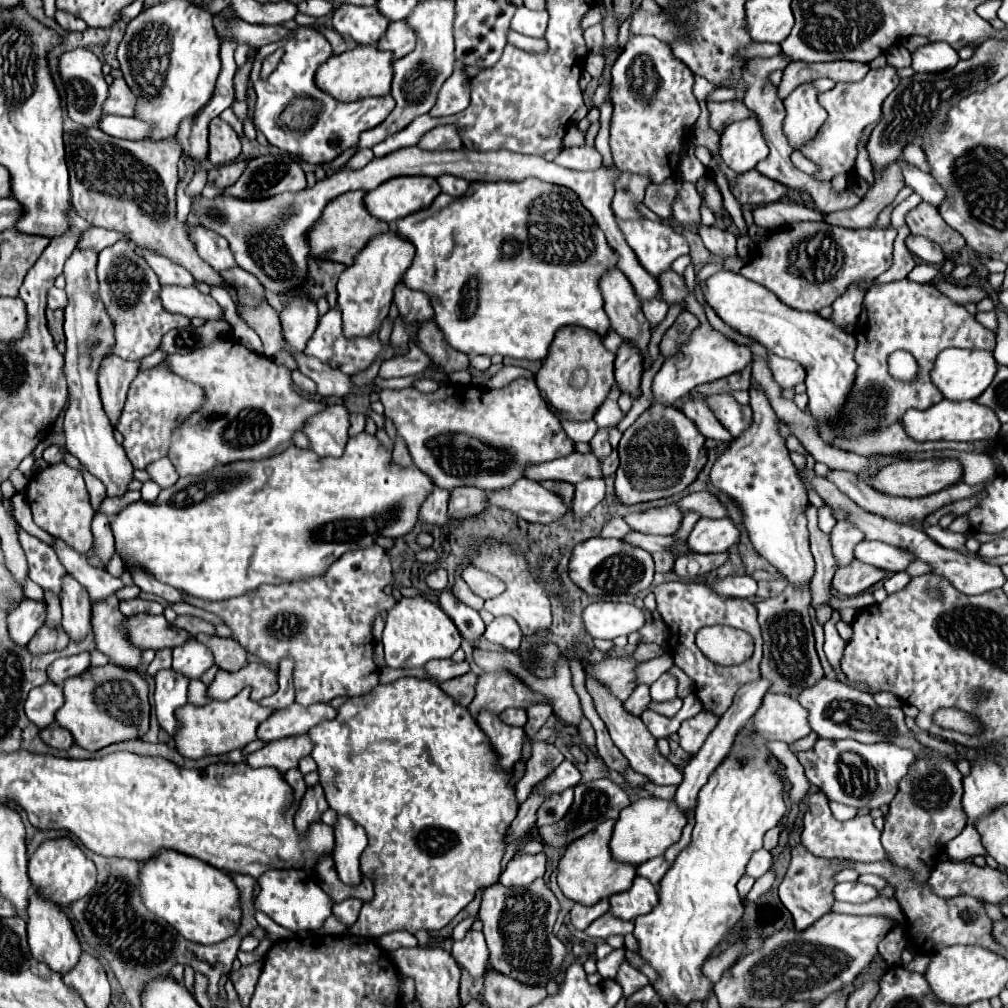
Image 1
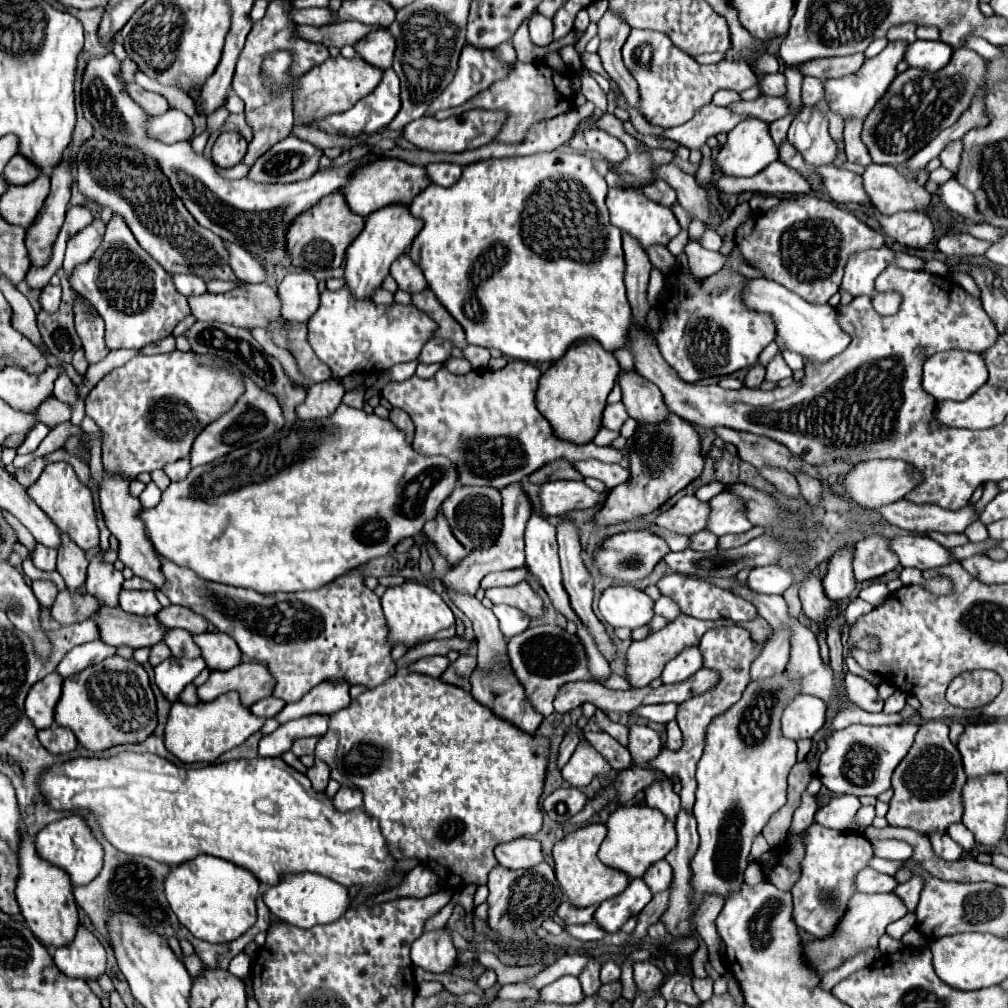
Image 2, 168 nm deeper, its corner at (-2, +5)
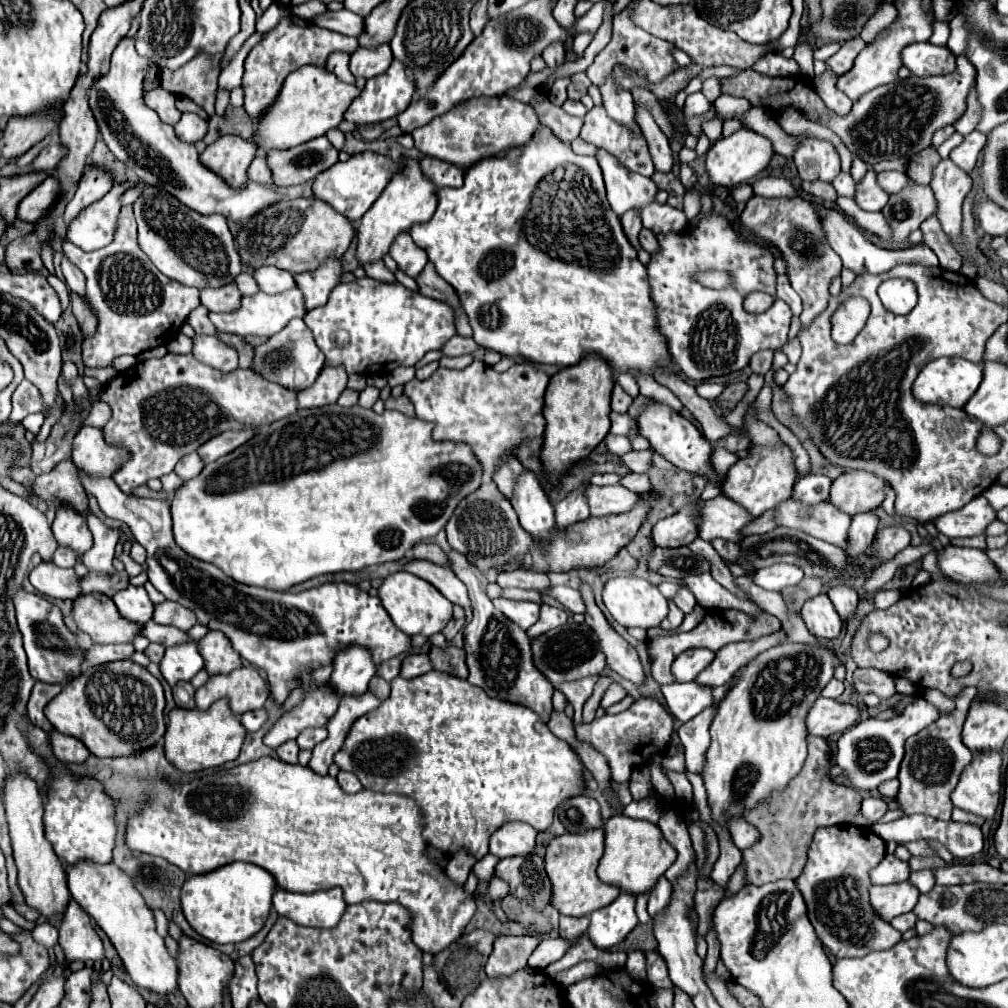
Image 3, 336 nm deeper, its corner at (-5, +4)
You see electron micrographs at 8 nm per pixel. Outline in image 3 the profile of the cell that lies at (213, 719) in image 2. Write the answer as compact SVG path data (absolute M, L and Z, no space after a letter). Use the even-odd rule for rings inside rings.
M226 700L214 702L206 712L174 708L168 714L168 730L164 734L164 754L180 772L200 772L222 766L238 758L246 730L232 714Z

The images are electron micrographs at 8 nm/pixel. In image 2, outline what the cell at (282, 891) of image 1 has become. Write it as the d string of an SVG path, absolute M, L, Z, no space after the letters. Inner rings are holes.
M297 873L297 875L281 875L277 885L269 885L263 893L263 901L269 907L269 911L283 919L285 923L291 923L295 927L313 927L323 923L333 923L339 919L345 909L349 907L349 893L347 887L317 875L317 873Z

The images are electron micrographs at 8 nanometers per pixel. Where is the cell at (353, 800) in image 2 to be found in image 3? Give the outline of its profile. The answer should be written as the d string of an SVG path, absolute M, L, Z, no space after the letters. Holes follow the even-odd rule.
M340 770L336 778L338 778L340 788L342 788L344 792L348 792L348 794L354 794L354 792L362 790L362 784L358 782L358 778L356 778L352 772L344 772L344 770Z

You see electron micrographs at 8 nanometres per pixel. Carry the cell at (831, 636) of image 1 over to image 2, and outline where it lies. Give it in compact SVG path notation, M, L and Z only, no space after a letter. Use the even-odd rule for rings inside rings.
M845 675L845 685L847 685L847 695L853 703L857 703L861 709L879 713L883 709L883 699L877 693L877 687L873 687L869 681L857 675Z

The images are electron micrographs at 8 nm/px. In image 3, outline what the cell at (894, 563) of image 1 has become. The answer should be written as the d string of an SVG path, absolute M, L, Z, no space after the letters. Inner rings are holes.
M946 546L944 552L938 552L938 566L946 576L962 584L1004 582L1002 574L984 550Z

